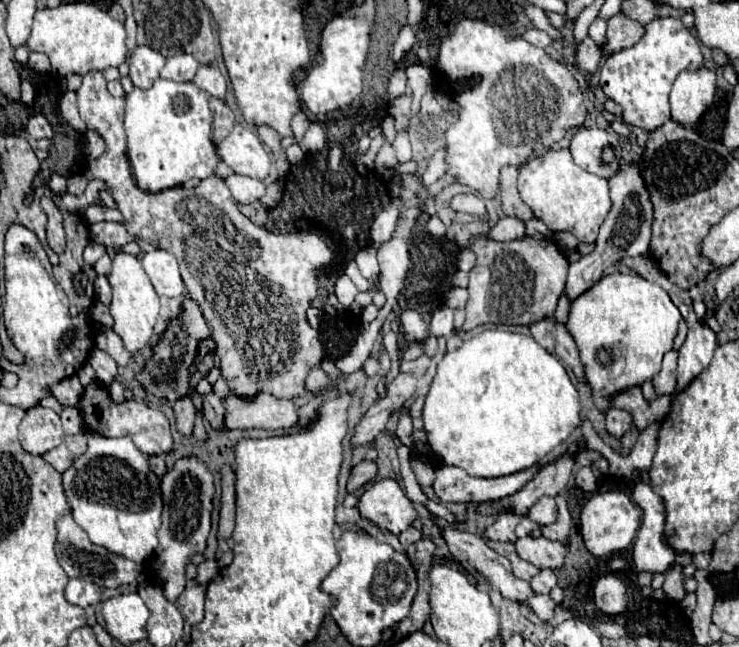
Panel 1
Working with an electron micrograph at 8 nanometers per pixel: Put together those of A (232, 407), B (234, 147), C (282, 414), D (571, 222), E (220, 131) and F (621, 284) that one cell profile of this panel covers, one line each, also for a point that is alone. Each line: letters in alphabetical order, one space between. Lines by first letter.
A C
B
D
E
F

